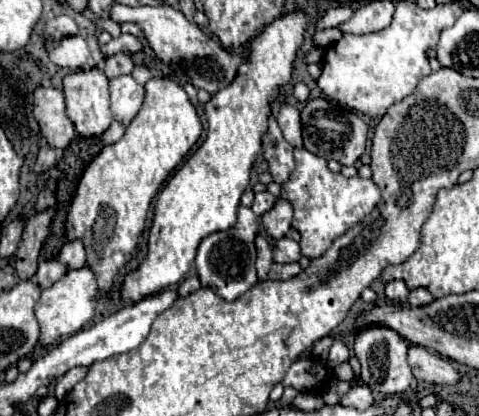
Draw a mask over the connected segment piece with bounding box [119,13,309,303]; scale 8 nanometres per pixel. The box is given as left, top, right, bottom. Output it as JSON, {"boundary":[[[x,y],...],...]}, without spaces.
{"boundary":[[[291,13],[275,19],[271,25],[267,25],[253,41],[251,41],[251,55],[249,59],[239,67],[239,73],[235,81],[215,93],[211,101],[205,105],[205,115],[207,115],[207,137],[199,145],[199,149],[185,161],[185,165],[165,183],[165,187],[157,193],[157,203],[155,203],[155,213],[153,213],[153,223],[149,227],[149,251],[145,259],[139,263],[135,271],[129,271],[123,281],[121,281],[121,299],[125,303],[137,303],[145,297],[151,297],[153,293],[161,293],[163,289],[175,287],[183,275],[191,269],[195,251],[201,243],[203,237],[215,233],[215,231],[225,231],[235,225],[237,221],[237,209],[239,209],[239,199],[243,191],[249,185],[249,173],[251,167],[261,151],[261,137],[267,129],[267,117],[271,113],[271,99],[273,95],[289,83],[291,79],[291,67],[293,59],[297,55],[297,49],[303,43],[303,33],[309,25],[309,17],[303,13]]]}

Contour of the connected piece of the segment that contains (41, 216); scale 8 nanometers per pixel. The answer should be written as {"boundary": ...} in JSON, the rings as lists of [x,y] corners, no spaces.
{"boundary":[[[45,209],[25,221],[23,239],[19,243],[19,249],[15,253],[15,269],[21,279],[31,279],[37,271],[37,259],[39,251],[43,247],[43,241],[49,235],[49,225],[55,215],[55,209]]]}

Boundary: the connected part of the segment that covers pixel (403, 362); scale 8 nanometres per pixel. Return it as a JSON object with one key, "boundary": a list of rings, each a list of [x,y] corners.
{"boundary":[[[377,327],[377,329],[365,329],[355,335],[355,355],[361,363],[359,377],[373,393],[403,393],[411,387],[413,373],[407,365],[407,341],[403,341],[395,331]]]}

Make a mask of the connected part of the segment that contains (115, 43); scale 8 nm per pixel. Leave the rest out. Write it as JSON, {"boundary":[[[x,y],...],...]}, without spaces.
{"boundary":[[[123,33],[119,35],[117,39],[111,39],[107,45],[103,45],[103,55],[115,55],[119,51],[129,51],[129,53],[137,53],[143,49],[143,39],[135,37],[135,35],[129,35],[129,33]]]}

